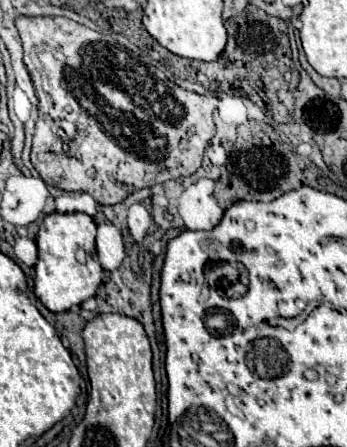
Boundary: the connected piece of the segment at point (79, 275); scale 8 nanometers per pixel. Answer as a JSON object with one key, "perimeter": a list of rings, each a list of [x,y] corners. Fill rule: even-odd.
{"perimeter":[[[50,213],[44,217],[44,225],[38,231],[36,245],[38,245],[38,263],[34,265],[34,293],[36,297],[48,307],[52,313],[68,311],[72,305],[80,305],[82,301],[90,299],[98,285],[102,283],[104,269],[100,267],[96,255],[96,223],[86,213]],[[84,249],[86,261],[78,261],[76,253]]]}

